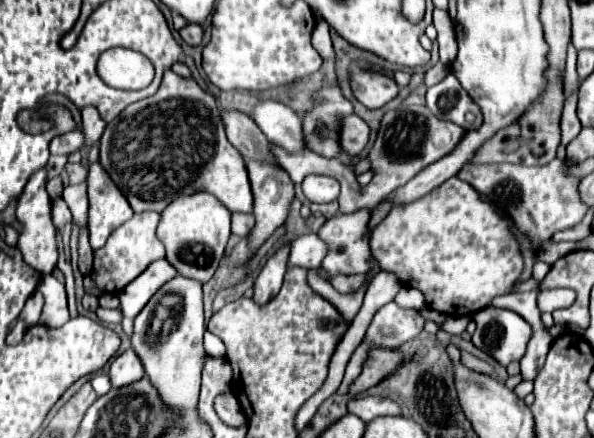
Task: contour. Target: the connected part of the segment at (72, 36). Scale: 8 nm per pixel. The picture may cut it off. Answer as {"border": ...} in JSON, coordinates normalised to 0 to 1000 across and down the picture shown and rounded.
{"border":[[[135,37],[135,46],[131,46],[128,59],[125,59],[125,73],[108,78],[108,87],[101,91],[101,105],[104,105],[108,114],[118,114],[118,110],[128,100],[128,91],[131,91],[131,82],[135,82],[135,68],[138,68],[138,59],[141,59],[141,46],[145,46],[145,37]]]}

